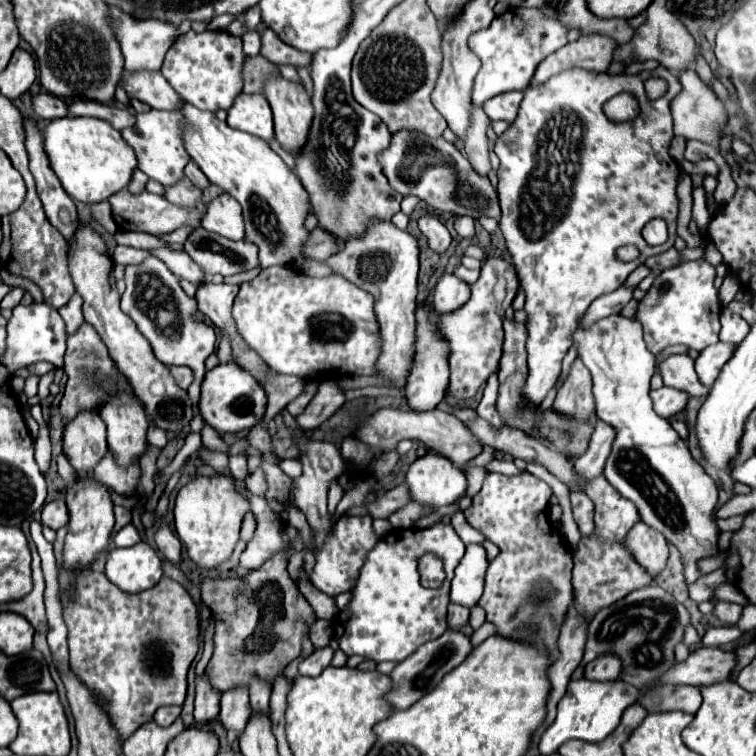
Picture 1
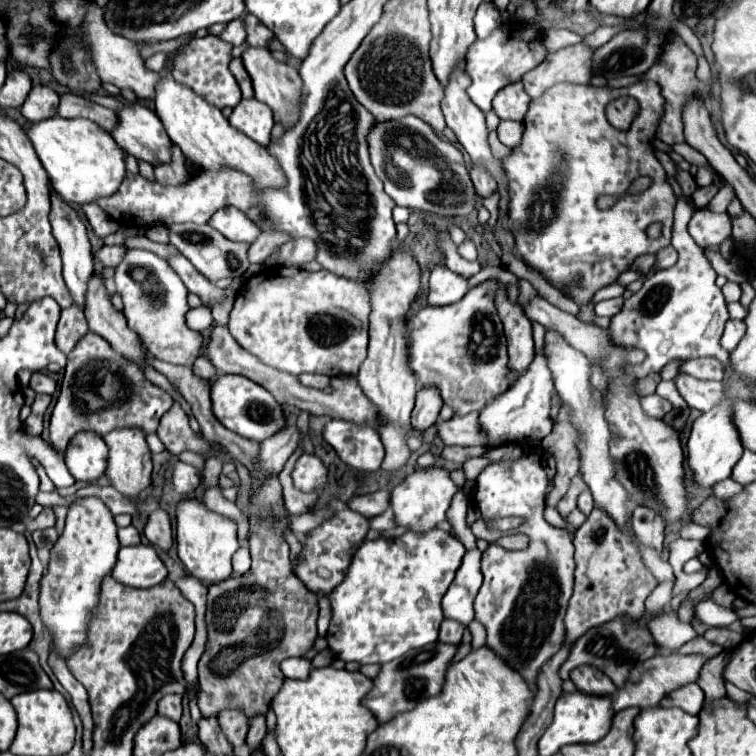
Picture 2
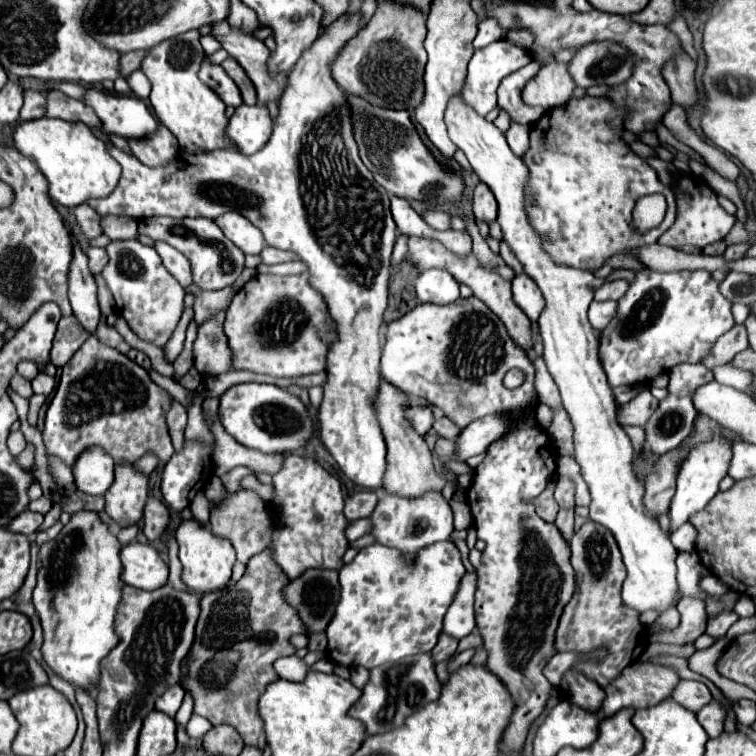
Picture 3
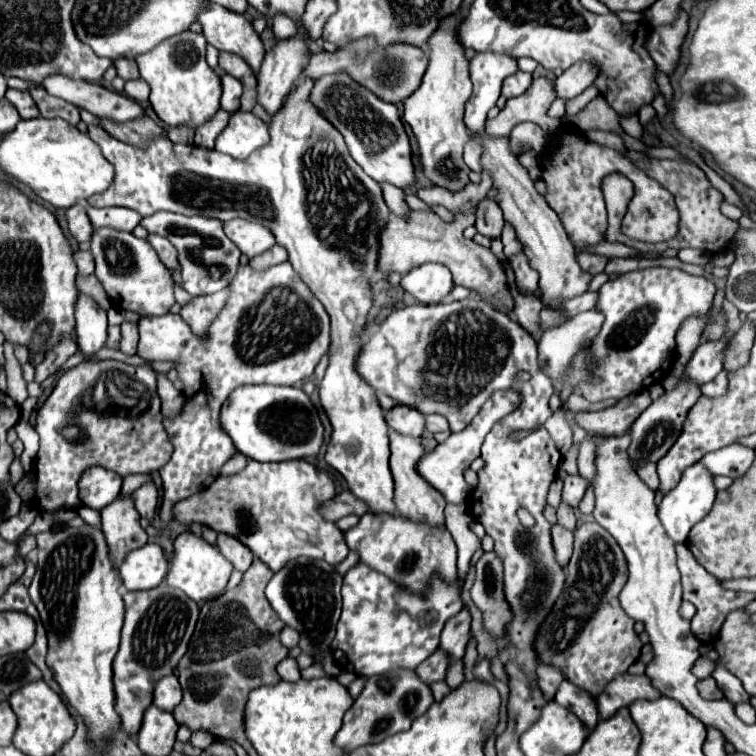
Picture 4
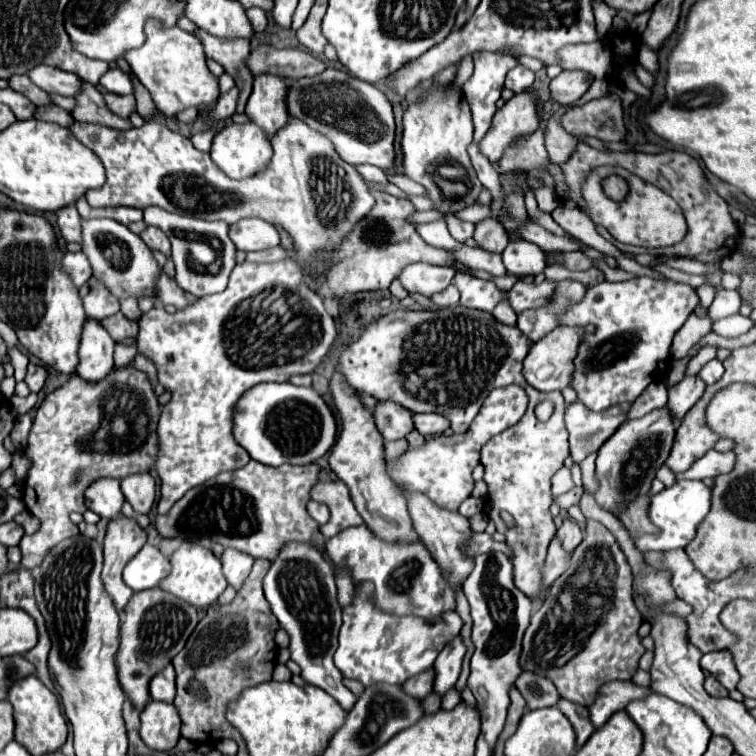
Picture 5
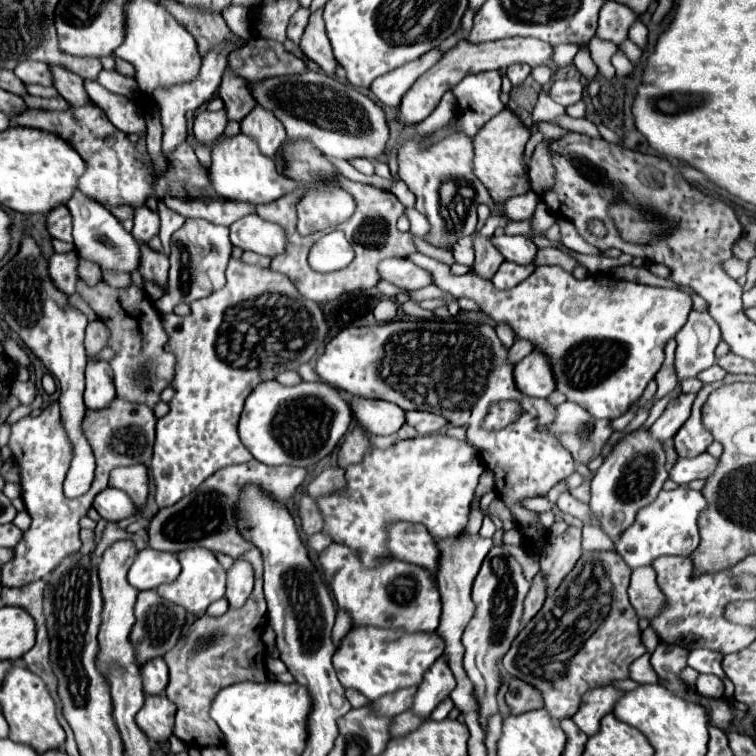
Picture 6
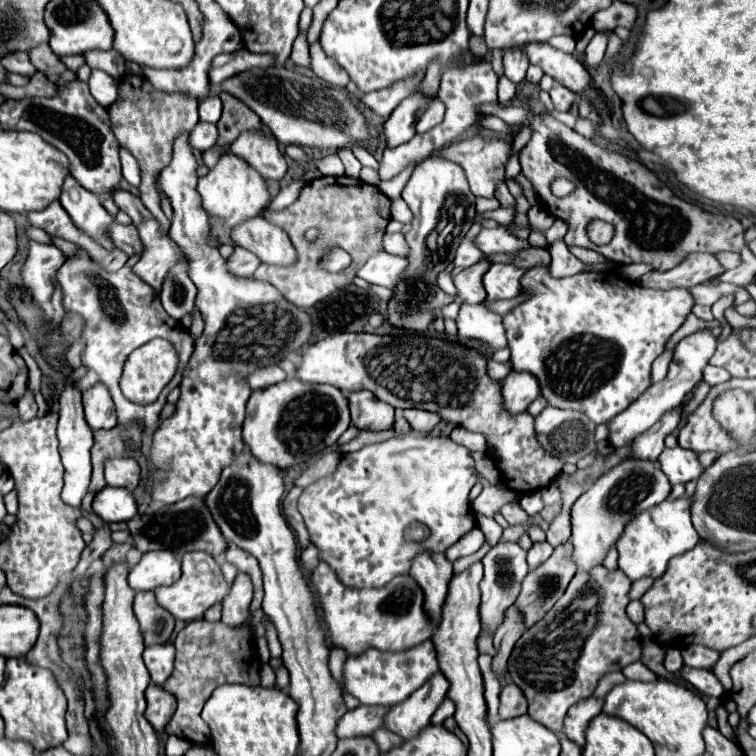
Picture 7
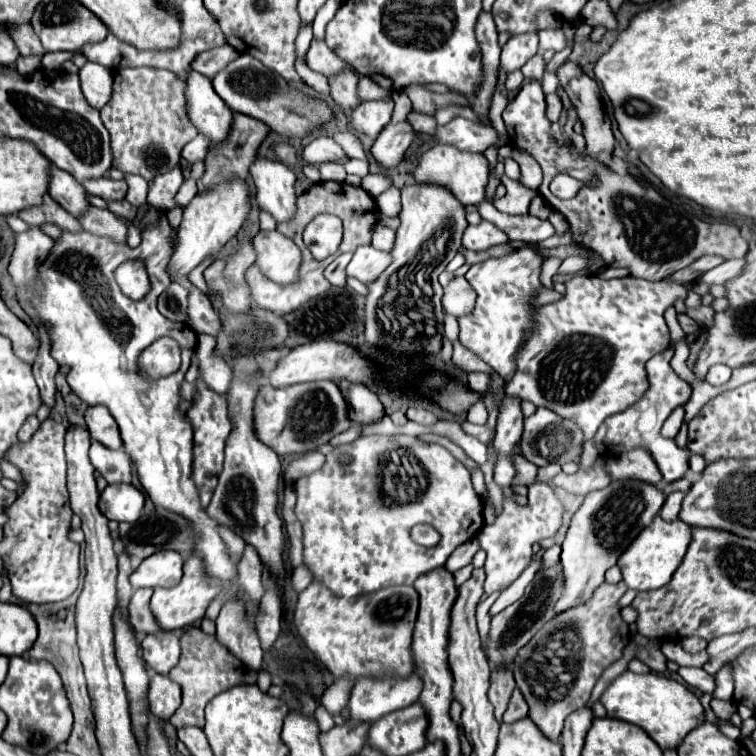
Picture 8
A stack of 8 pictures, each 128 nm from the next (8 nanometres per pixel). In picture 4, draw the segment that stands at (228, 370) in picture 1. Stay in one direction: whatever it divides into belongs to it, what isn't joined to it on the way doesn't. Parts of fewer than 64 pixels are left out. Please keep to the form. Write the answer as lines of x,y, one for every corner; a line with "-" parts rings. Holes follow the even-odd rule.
244,386
224,402
220,422
240,454
258,462
284,462
316,456
324,444
324,426
308,394
294,386

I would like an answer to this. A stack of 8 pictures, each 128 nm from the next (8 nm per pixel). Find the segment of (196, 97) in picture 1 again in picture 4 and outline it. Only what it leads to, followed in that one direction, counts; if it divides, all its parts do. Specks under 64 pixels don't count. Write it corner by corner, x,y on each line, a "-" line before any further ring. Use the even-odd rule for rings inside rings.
222,76
222,110
234,114
240,108
240,96
242,96
242,84
232,76

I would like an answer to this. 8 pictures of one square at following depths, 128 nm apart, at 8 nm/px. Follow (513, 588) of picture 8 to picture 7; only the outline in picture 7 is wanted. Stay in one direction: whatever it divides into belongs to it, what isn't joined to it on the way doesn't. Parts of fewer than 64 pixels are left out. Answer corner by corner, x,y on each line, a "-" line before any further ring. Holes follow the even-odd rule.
542,542
542,544
534,544
530,550
528,550
528,564
530,566
540,566
548,560
548,556
554,552
554,548
548,544
548,542

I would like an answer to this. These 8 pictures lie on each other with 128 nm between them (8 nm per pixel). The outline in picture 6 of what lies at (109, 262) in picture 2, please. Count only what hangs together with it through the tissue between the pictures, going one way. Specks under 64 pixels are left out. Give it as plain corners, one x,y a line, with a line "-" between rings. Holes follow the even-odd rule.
74,252
52,254
48,260
48,276
52,284
66,296
74,294
76,290
76,260
78,258

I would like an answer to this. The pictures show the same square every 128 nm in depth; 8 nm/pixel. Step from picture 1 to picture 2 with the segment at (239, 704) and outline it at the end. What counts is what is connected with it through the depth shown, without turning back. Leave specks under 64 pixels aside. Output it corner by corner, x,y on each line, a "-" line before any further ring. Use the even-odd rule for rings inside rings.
236,710
220,712
218,722
220,722
220,730
222,730
222,734
228,738
228,742
230,742
234,748
246,744
248,720
244,720
244,716
240,716
240,712
236,712

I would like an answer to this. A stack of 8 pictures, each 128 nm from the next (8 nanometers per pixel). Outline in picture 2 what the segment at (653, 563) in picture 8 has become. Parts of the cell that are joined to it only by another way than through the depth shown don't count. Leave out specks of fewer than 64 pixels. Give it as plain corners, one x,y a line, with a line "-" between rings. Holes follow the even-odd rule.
726,400
712,412
704,412
692,424
692,432
690,432
690,440
688,440
688,466
694,472
694,476
692,476
694,484
698,488
710,490
716,482
726,480
730,476
732,468
736,466
736,462
740,460
742,452
744,452
744,446
740,442
736,426
732,424
732,418
728,412
728,400

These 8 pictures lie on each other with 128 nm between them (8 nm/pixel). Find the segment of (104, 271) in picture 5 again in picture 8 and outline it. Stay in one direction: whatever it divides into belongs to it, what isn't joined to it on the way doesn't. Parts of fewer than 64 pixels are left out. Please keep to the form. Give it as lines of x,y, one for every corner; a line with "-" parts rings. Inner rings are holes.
52,166
50,168
50,184
48,184
48,194
64,208
68,208
68,212
72,212
74,216
78,216
82,212
84,206
88,206
86,202
86,194
84,188
80,188
80,182
74,180
68,172

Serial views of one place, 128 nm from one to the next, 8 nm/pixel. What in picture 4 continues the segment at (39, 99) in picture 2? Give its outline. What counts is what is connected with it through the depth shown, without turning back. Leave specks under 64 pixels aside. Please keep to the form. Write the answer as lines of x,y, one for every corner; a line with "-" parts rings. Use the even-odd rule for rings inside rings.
10,88
10,90
6,90
6,98
14,104
14,108
18,110
18,114
20,114
22,118
36,118
36,116
40,116
40,114
38,114
38,108
36,108
32,96
28,96
28,92
12,90
12,88

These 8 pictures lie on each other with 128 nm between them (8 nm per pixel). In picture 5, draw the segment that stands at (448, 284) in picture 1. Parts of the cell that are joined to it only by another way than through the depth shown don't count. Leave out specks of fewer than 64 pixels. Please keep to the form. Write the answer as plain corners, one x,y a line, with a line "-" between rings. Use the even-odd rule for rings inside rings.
418,262
418,264
408,264
400,272
398,280
408,292
420,292
420,294
432,296
444,290
450,284
454,274
456,270
450,266
434,266
434,264

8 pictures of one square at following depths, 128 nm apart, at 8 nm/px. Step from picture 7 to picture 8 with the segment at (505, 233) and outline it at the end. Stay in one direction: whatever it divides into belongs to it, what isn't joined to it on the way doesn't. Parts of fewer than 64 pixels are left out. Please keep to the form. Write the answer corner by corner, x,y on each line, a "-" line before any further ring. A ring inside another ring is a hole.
482,220
478,226
468,226
462,238
462,246
468,250
486,250
496,244
506,244
508,236
500,228
492,226
488,220

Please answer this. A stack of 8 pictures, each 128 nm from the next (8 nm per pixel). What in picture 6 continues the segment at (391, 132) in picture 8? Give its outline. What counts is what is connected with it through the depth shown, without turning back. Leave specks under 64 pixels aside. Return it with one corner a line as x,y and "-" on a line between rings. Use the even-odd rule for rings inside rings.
506,38
506,40
496,40
496,42
484,42
484,44
472,44
468,40
460,40
454,48
450,48
436,64
432,70
428,70
426,74
422,74
416,84
404,94
400,108
398,108
398,122
402,126
410,126
416,122
422,122
426,116
430,116
434,112
434,108
438,106
440,98
444,92
448,92
450,88
454,88
454,84
458,84
464,76
468,74
478,74
484,70
500,70
500,68
508,68
514,62
524,62
530,64
532,68
536,66
548,66
552,70
552,74
558,74
558,66
552,60
552,46
548,42
536,40
536,38

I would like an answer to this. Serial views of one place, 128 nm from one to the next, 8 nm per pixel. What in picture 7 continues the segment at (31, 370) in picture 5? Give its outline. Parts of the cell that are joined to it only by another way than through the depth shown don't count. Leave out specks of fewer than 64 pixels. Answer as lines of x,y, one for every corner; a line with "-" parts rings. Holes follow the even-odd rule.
28,390
28,396
24,396
24,400
20,400
20,404
18,404
20,422
28,422
28,420
36,418
36,410
38,410
38,406
36,406
36,402
34,402
34,396
32,396
32,392

